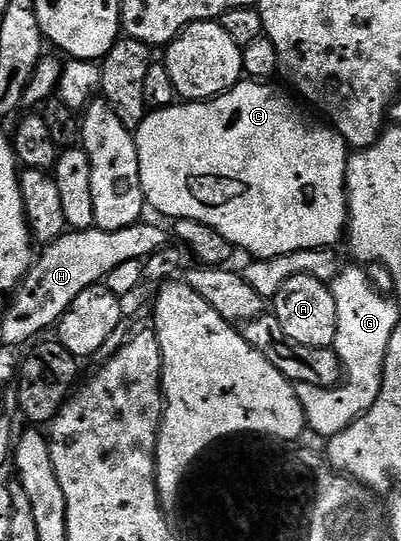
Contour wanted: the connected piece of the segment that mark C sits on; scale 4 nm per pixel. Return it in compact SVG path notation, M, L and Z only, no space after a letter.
M243 79L220 97L209 103L175 103L169 109L155 109L147 112L145 119L134 133L134 142L138 148L140 159L140 179L144 187L146 204L151 210L163 213L169 219L179 221L199 221L224 235L235 250L243 249L251 253L254 259L271 259L278 256L288 256L292 252L305 249L328 249L337 246L337 241L343 240L348 229L348 198L346 195L346 166L348 164L348 146L337 129L329 124L321 125L318 121L306 117L301 109L303 106L289 92L281 93L273 89L273 84L263 83L253 79Z

